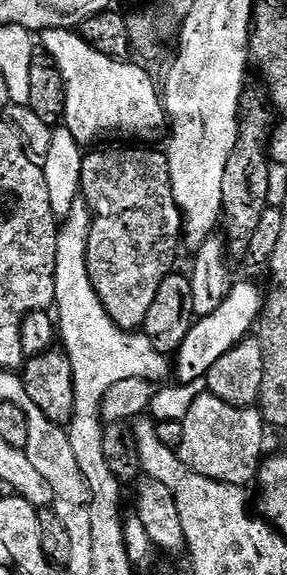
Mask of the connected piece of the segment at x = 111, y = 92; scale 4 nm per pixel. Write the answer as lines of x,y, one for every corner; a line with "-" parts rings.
48,29
42,34
42,40
43,51
52,56
64,79
63,127
68,128
82,146
100,146
105,142
156,142
152,140
163,132
165,135
162,92
159,87
156,89
146,69
94,50
76,30

